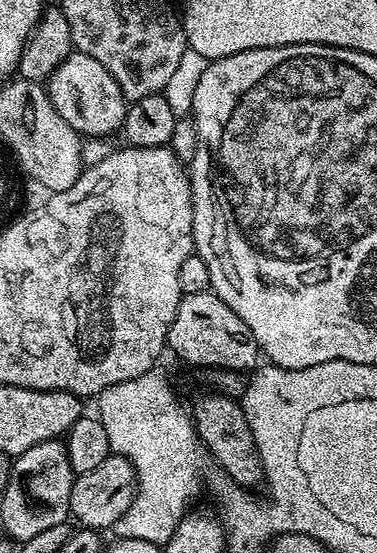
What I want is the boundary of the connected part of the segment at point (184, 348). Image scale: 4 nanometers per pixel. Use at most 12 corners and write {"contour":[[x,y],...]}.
{"contour":[[183,294],[167,346],[199,368],[247,372],[260,350],[217,294]]}

